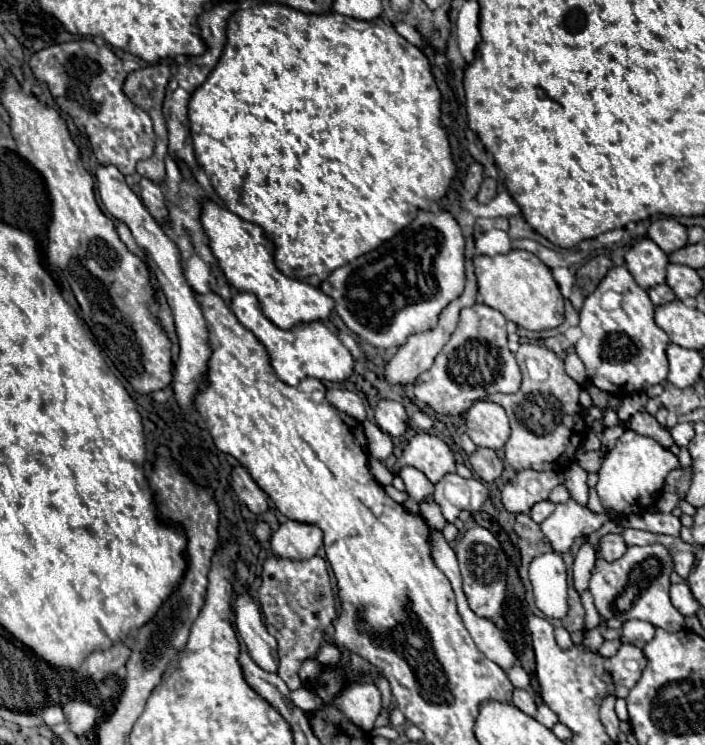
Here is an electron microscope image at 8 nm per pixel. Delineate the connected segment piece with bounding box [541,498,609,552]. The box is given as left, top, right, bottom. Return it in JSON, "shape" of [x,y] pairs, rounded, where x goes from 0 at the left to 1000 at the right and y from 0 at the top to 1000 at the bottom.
{"shape":[[[809,668],[790,677],[787,687],[767,703],[767,711],[790,741],[807,741],[818,719],[841,717],[861,698],[864,690],[841,690],[833,679],[824,679]]]}

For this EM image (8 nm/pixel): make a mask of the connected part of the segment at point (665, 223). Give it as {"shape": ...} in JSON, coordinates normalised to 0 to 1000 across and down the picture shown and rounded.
{"shape":[[[935,293],[921,303],[921,319],[943,338],[955,341],[974,325],[974,306],[955,293]]]}

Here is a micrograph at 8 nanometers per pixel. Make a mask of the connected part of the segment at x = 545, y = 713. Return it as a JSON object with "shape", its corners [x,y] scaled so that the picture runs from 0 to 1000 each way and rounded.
{"shape":[[[767,945],[765,948],[765,953],[762,953],[762,969],[767,969],[770,974],[776,974],[776,977],[784,977],[787,972],[790,972],[790,964],[784,964],[787,961],[787,956],[776,948],[776,945]]]}

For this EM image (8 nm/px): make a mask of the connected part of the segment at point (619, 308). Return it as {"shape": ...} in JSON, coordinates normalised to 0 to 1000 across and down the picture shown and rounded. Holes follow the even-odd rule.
{"shape":[[[870,357],[847,389],[830,400],[821,419],[821,440],[827,451],[816,462],[816,470],[833,494],[835,513],[864,529],[887,532],[912,526],[921,518],[946,510],[949,451],[929,435],[926,421],[929,411],[921,395],[912,387],[904,387],[904,379],[889,360]],[[861,392],[878,395],[878,403],[872,403],[872,408],[858,408],[855,400]]]}

